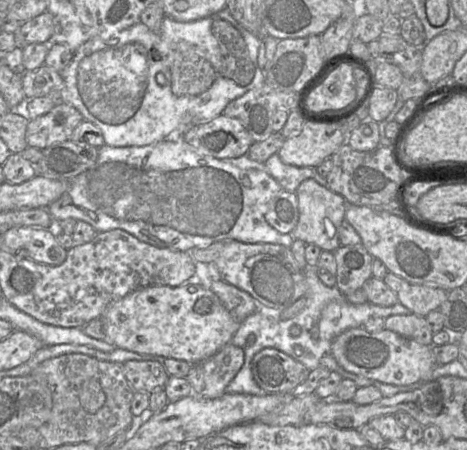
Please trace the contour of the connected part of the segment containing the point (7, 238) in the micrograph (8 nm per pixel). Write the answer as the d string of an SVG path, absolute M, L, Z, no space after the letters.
M13 227L2 235L2 247L16 255L26 256L38 263L57 266L67 257L53 233L42 227Z

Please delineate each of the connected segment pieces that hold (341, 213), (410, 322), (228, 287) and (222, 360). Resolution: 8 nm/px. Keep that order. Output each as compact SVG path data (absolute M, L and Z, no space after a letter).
M314 179L304 180L296 190L299 206L299 221L290 233L294 240L302 240L306 244L315 244L323 251L334 252L340 245L339 233L345 219L347 201L328 186L321 186Z
M414 313L387 317L385 319L385 329L413 339L420 344L433 345L434 333L428 325L426 318Z
M224 280L214 281L210 289L219 297L225 308L238 321L243 322L255 311L254 298Z
M231 342L223 346L211 357L193 364L186 379L191 385L191 396L197 399L216 399L226 391L228 384L236 376L244 363L244 350Z

